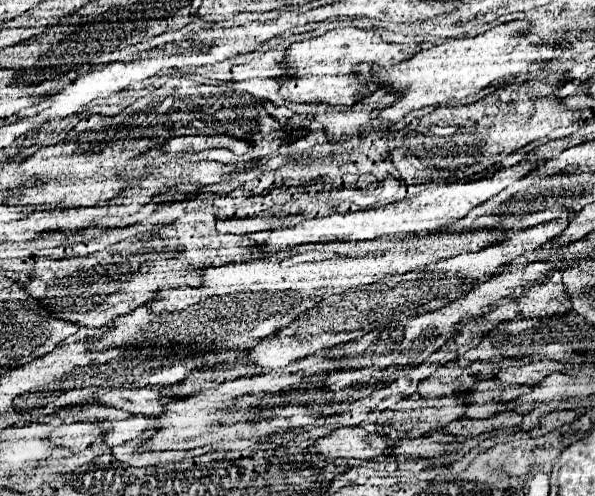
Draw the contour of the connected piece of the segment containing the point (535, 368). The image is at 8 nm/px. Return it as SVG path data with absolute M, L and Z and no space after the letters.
M543 360L543 362L523 364L521 368L503 368L495 376L495 380L505 382L505 384L517 384L517 386L523 386L523 384L533 386L533 384L541 382L541 378L551 376L551 372L563 372L559 364L563 364L563 362L547 362L547 360Z

